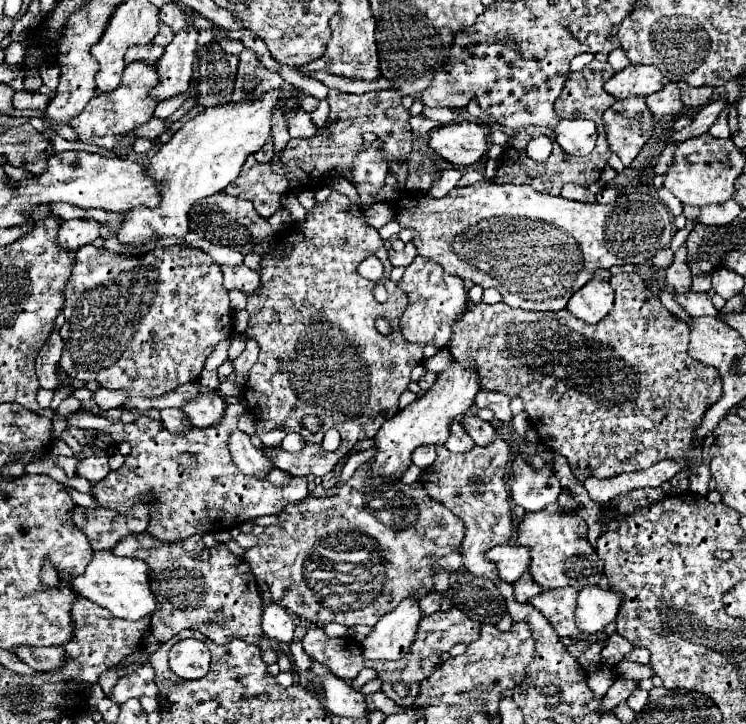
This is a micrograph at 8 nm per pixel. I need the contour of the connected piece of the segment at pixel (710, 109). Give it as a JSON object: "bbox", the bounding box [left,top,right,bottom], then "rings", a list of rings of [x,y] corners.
{"bbox":[670,100,726,142],"rings":[[[716,100],[716,102],[710,102],[706,104],[692,120],[692,126],[680,130],[680,132],[674,132],[670,142],[682,142],[682,140],[688,140],[692,136],[700,136],[700,134],[706,134],[710,130],[710,126],[718,120],[720,112],[726,108],[726,100]]]}

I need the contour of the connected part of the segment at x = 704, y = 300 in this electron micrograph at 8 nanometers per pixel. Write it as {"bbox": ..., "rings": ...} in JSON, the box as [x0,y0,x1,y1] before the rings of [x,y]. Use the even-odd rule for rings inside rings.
{"bbox":[676,292,718,316],"rings":[[[686,292],[686,294],[676,294],[676,300],[684,306],[684,310],[690,316],[716,316],[718,310],[712,306],[710,298],[706,294],[696,294],[696,292]]]}

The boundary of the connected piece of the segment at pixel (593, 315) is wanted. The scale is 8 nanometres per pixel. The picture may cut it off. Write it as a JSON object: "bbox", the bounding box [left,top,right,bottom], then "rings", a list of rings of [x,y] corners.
{"bbox":[568,270,614,322],"rings":[[[596,270],[596,276],[578,292],[572,294],[568,302],[568,310],[584,322],[600,322],[610,310],[614,302],[614,292],[610,288],[610,272]]]}

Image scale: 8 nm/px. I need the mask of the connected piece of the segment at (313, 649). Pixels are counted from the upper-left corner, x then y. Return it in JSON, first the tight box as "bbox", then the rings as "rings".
{"bbox":[302,628,366,680],"rings":[[[310,628],[302,640],[302,646],[312,660],[328,666],[338,678],[352,680],[366,666],[366,660],[360,658],[360,642],[352,636],[328,638],[322,628]]]}

